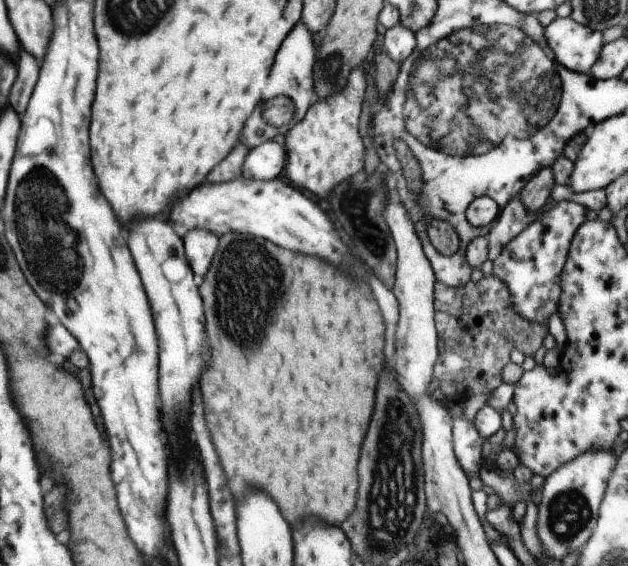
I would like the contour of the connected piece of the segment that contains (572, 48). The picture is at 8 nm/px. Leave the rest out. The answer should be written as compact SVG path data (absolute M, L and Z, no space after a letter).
M555 17L550 25L544 27L548 45L553 49L556 61L565 68L584 75L591 74L591 67L597 62L604 45L603 35L588 26L583 26L569 17Z

